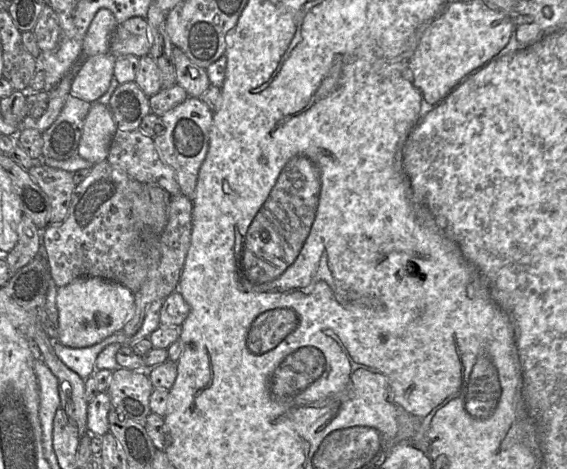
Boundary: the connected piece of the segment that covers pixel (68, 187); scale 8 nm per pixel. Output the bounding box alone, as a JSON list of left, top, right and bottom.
[28,162,76,224]

